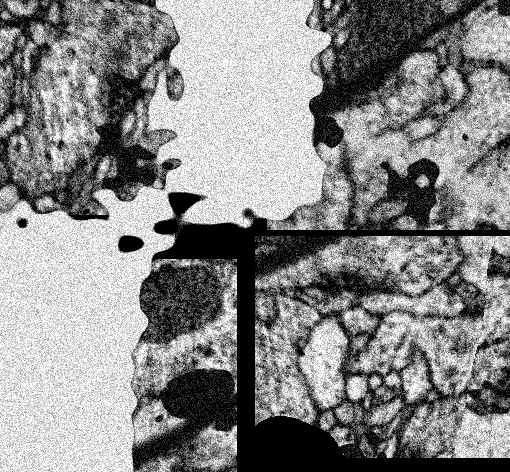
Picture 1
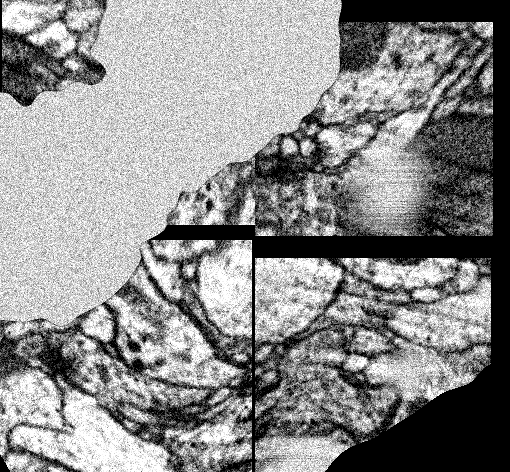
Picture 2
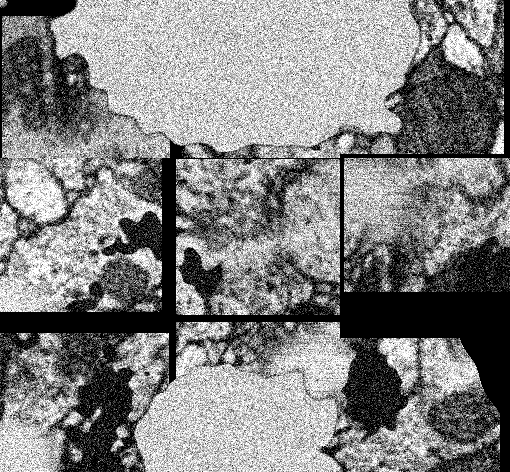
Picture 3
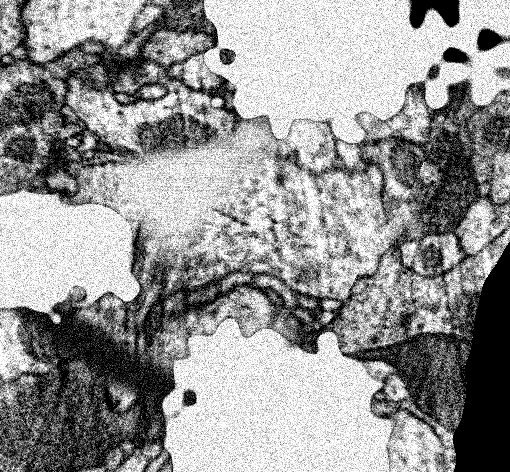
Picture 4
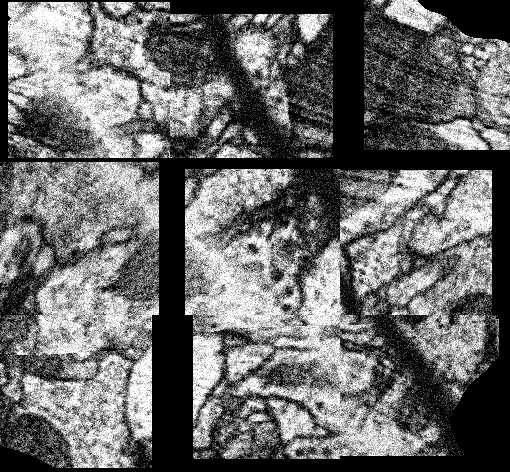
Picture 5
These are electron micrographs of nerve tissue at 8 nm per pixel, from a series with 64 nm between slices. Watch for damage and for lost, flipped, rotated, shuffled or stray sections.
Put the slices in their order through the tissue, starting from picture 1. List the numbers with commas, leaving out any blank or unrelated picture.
1, 2, 5, 3, 4

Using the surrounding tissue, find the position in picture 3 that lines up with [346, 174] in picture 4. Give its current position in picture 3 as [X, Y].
[82, 193]

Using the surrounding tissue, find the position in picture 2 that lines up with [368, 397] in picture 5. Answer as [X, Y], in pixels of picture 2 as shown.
[213, 405]

